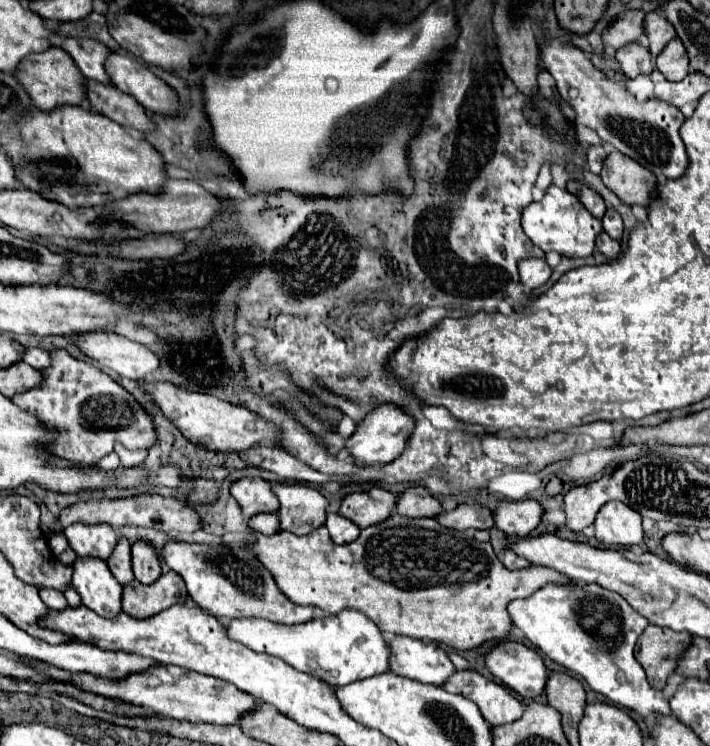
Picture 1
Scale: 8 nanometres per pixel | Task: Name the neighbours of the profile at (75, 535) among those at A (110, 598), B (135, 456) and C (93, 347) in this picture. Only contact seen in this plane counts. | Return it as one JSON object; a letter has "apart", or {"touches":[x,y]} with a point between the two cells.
{"A":{"touches":[92,556]},"B":"apart","C":"apart"}

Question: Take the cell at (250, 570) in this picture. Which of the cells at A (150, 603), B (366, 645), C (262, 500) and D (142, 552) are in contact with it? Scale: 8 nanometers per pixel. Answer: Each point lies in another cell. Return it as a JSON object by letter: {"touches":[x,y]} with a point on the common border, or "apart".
{"A":{"touches":[182,579]},"B":{"touches":[272,621]},"C":"apart","D":{"touches":[158,560]}}

